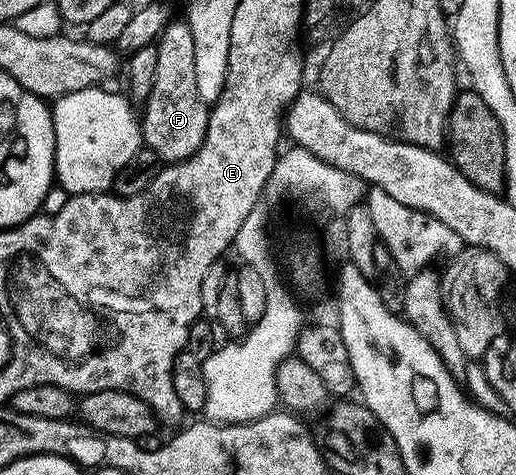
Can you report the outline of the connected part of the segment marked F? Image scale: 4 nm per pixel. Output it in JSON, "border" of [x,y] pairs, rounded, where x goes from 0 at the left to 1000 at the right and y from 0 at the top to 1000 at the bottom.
{"border":[[[341,38],[318,57],[300,86],[306,105],[306,149],[298,154],[298,181],[275,227],[275,295],[285,309],[310,326],[312,339],[339,341],[368,333],[391,307],[403,272],[405,221],[384,198],[380,141],[376,139],[376,72],[368,72],[362,40]]]}

